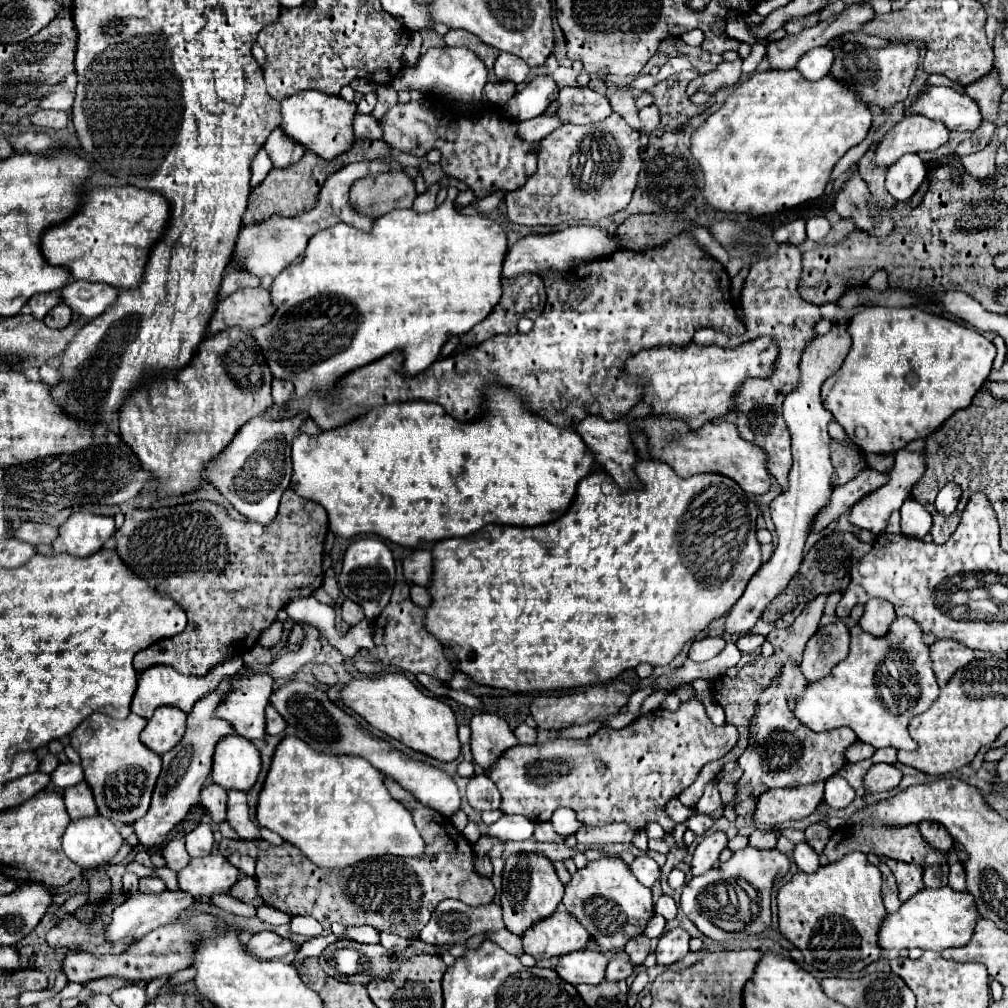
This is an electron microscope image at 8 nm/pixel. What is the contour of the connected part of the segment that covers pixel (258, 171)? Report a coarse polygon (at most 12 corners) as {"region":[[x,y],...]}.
{"region":[[266,150],[252,162],[252,186],[266,178],[272,168]]}

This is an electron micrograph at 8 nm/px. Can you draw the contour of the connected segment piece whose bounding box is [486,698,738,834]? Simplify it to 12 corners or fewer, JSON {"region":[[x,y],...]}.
{"region":[[696,698],[586,740],[514,746],[500,810],[658,822],[738,742]]}

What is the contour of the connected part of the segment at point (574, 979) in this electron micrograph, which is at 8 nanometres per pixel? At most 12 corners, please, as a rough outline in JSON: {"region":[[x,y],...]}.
{"region":[[602,952],[560,956],[556,972],[570,984],[600,984],[608,960]]}

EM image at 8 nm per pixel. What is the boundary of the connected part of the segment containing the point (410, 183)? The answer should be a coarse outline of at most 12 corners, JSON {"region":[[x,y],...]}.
{"region":[[404,172],[366,176],[350,204],[372,218],[410,208],[414,180]]}

